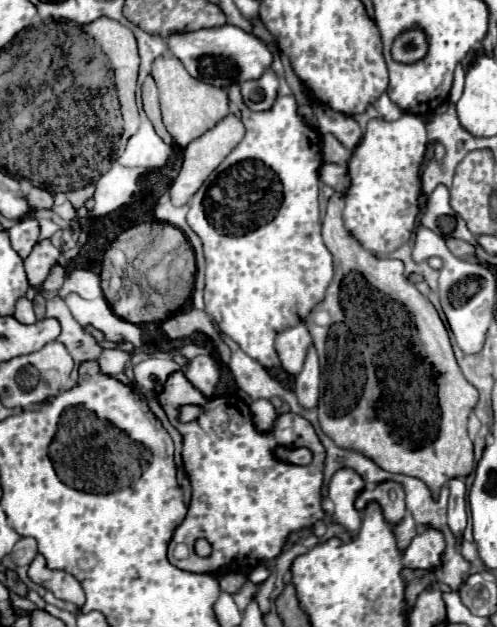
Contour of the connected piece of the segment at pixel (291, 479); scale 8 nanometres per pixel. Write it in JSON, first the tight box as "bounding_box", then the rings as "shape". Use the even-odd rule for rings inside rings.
{"bounding_box":[159,372,325,574],"shape":[[[175,372],[169,376],[159,400],[163,402],[163,410],[167,412],[167,418],[171,420],[171,424],[183,434],[183,440],[185,440],[183,462],[185,462],[185,470],[187,470],[191,486],[193,486],[189,512],[187,512],[183,524],[175,530],[173,540],[169,544],[169,562],[173,566],[187,570],[187,572],[195,572],[195,574],[219,574],[219,572],[223,572],[223,568],[225,568],[225,572],[239,572],[241,568],[254,568],[265,560],[273,560],[275,556],[279,556],[283,552],[283,546],[287,544],[287,538],[291,532],[311,528],[315,522],[325,518],[323,498],[321,498],[325,448],[319,442],[313,426],[305,418],[289,412],[289,414],[283,414],[277,418],[271,432],[257,432],[257,428],[253,426],[253,420],[251,420],[251,412],[241,398],[237,398],[237,400],[233,400],[233,398],[209,400],[199,390],[195,390],[191,386],[191,382],[183,376],[183,372]],[[187,404],[201,406],[203,412],[197,420],[185,424],[179,420],[179,408],[187,406]],[[279,444],[311,448],[313,462],[307,466],[293,466],[293,464],[283,464],[283,462],[275,460],[273,454],[269,452],[269,448],[275,448]],[[197,538],[205,538],[213,546],[211,556],[199,558],[195,554],[193,544]],[[179,544],[185,544],[189,550],[189,556],[185,560],[173,558],[173,550]]]}

